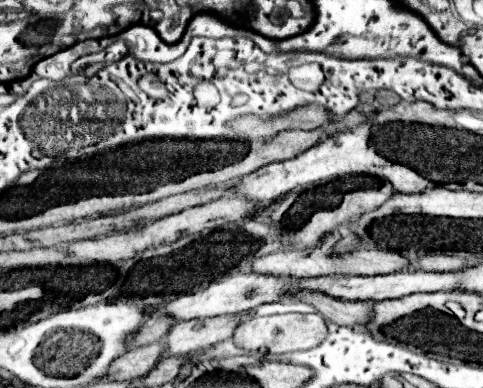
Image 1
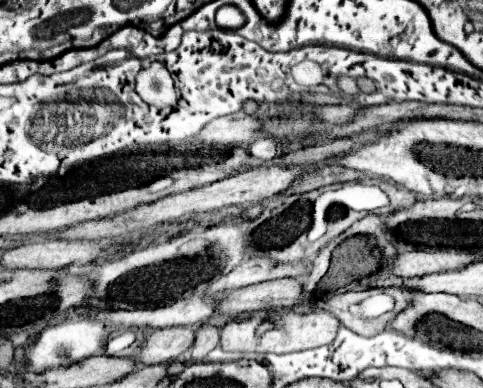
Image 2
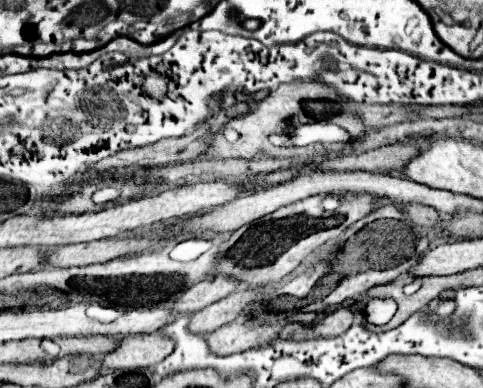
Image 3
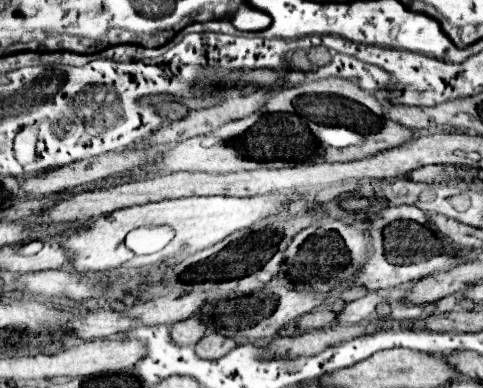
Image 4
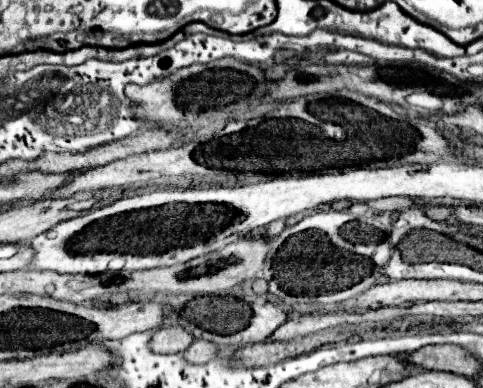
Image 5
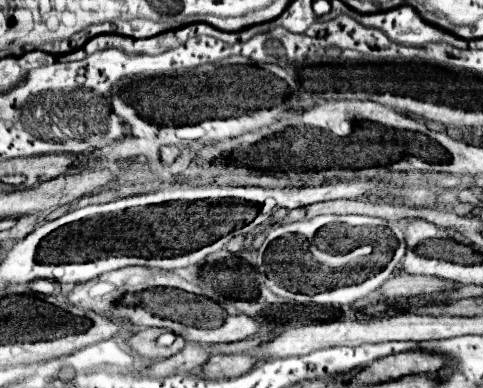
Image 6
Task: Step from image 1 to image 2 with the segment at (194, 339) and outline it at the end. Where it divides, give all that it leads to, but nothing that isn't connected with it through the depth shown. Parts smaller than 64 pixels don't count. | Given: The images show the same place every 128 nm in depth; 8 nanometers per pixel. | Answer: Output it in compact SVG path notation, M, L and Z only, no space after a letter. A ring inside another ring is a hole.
M172 326L152 330L138 350L140 364L168 364L184 354L196 338L194 326Z

